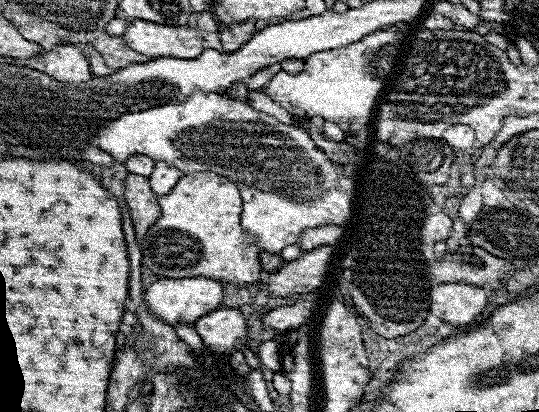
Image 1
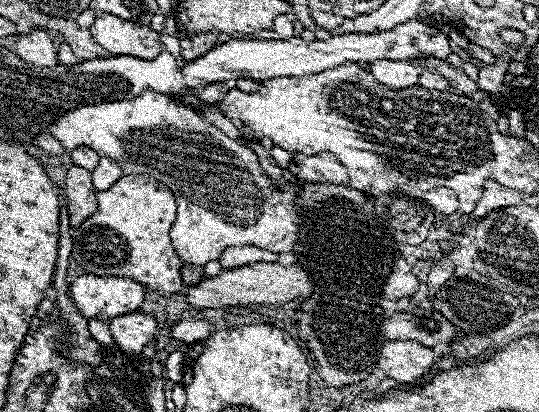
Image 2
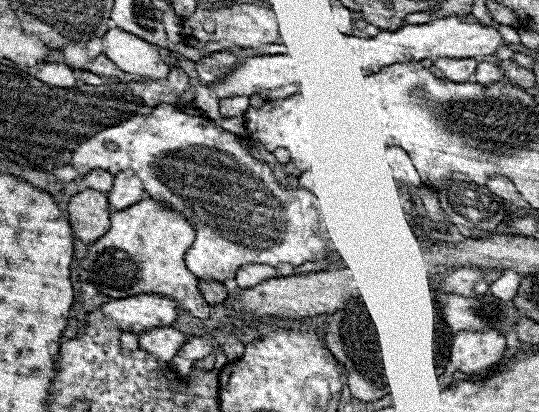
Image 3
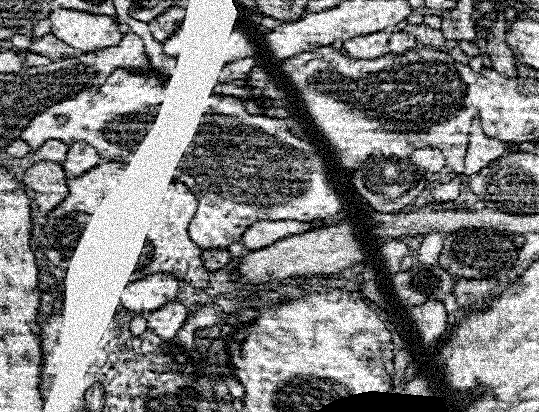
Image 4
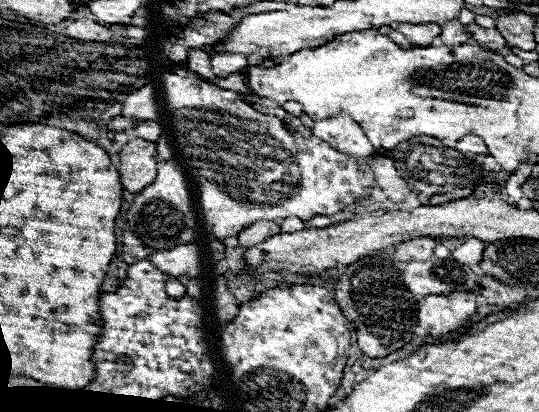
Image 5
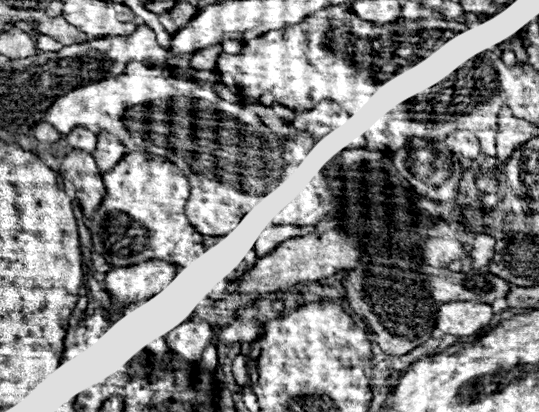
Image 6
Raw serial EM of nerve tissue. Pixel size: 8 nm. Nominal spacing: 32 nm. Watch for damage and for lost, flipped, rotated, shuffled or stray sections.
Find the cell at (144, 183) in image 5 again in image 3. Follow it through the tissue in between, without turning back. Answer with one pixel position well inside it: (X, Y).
(89, 211)

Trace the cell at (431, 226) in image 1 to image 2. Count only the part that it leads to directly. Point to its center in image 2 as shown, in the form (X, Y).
(398, 286)

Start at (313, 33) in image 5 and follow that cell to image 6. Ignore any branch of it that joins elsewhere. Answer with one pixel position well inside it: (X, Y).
(236, 21)

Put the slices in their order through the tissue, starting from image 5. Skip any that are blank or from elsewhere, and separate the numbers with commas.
5, 3, 4, 6, 2, 1

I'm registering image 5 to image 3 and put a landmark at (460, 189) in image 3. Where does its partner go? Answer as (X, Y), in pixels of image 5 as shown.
(424, 154)

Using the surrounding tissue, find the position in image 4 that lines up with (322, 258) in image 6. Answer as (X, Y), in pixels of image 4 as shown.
(340, 251)

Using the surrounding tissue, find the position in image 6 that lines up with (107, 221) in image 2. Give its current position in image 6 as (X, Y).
(120, 205)

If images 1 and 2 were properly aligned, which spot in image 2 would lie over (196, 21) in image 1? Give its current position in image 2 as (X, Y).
(160, 23)

